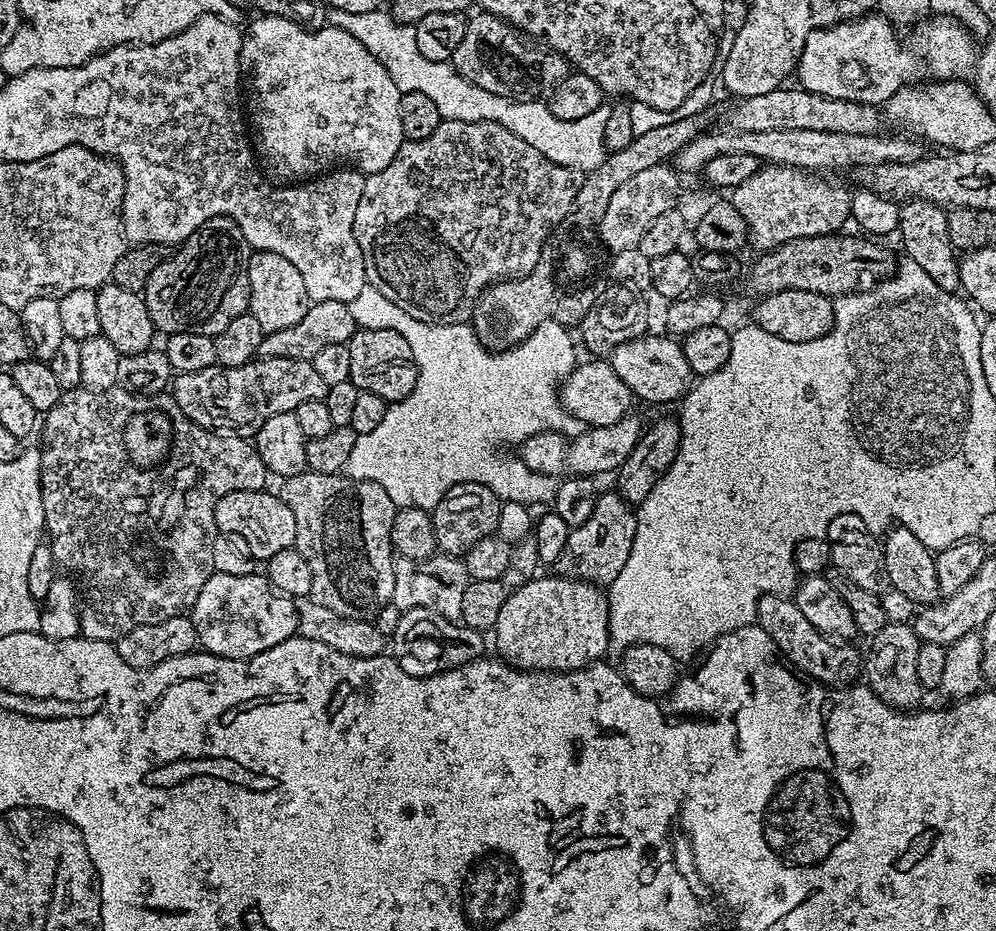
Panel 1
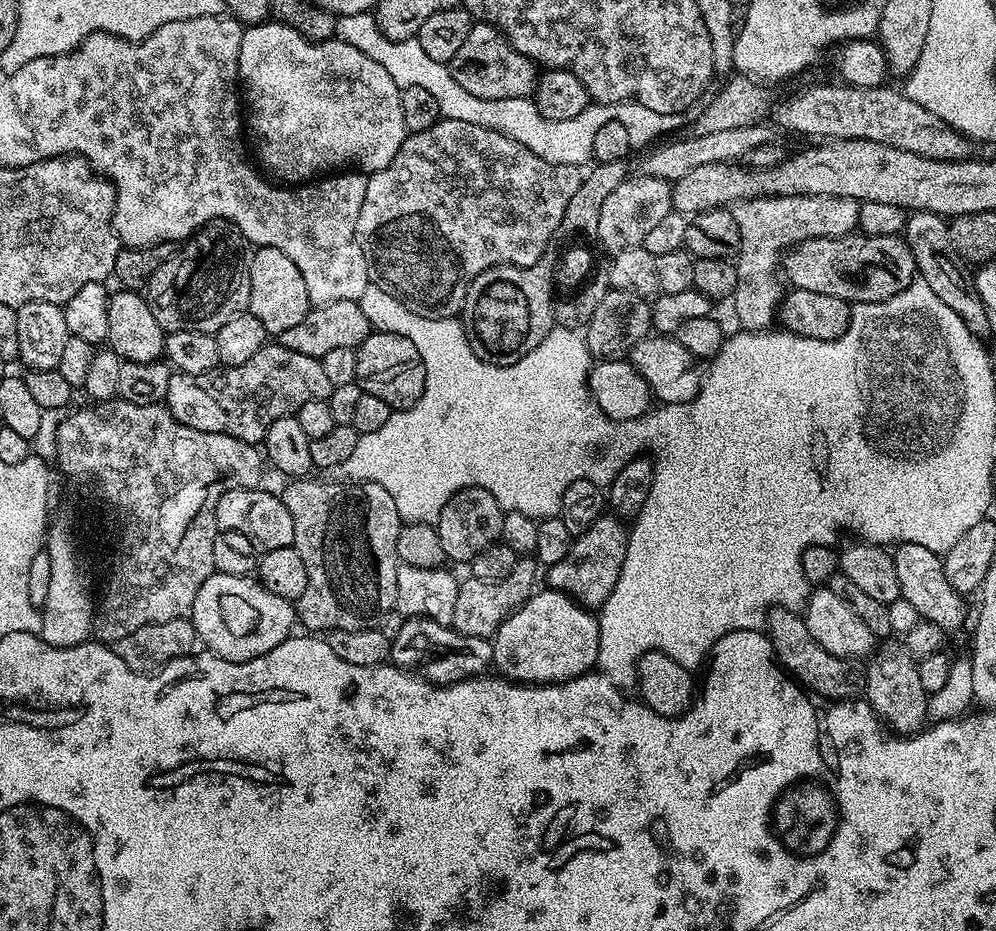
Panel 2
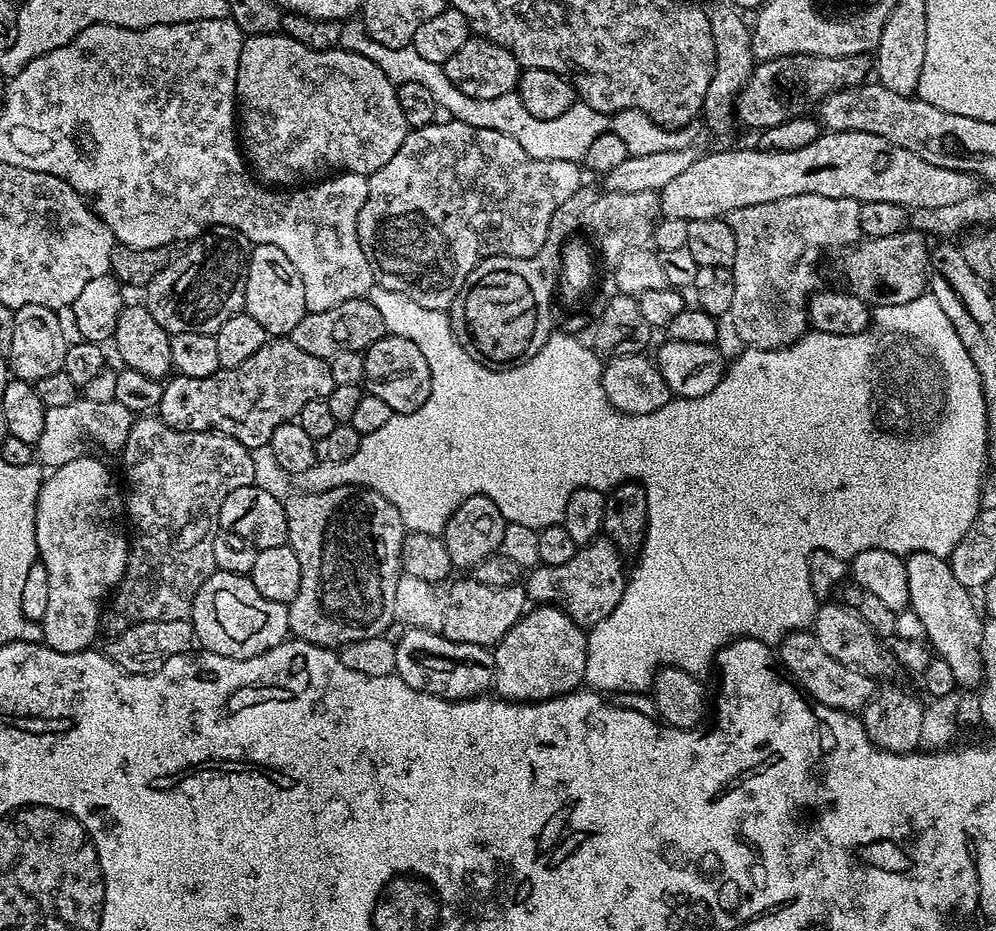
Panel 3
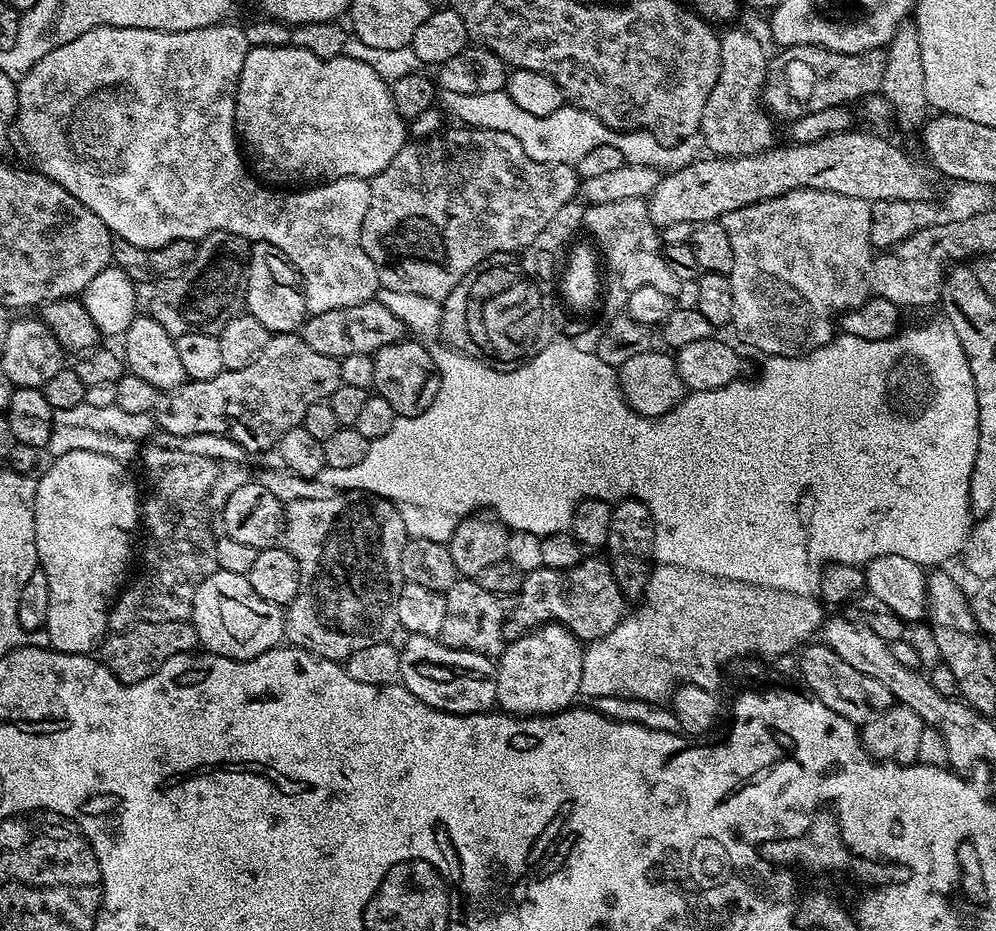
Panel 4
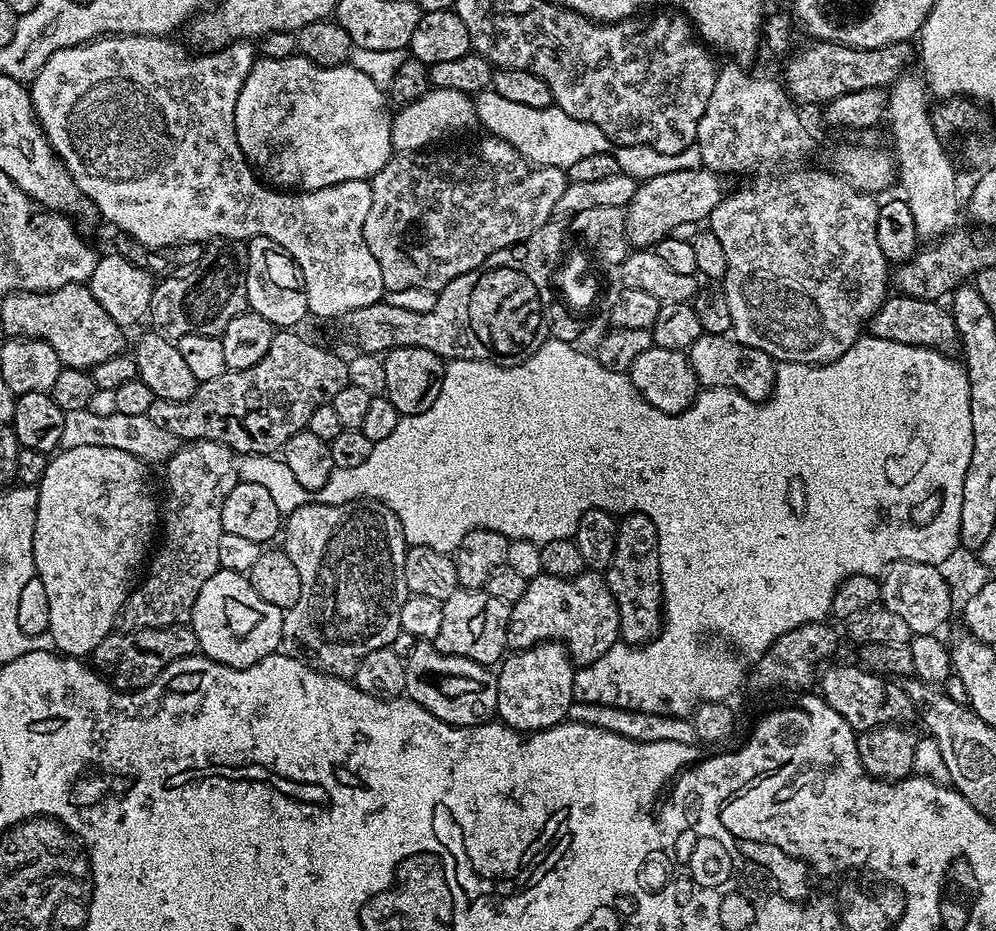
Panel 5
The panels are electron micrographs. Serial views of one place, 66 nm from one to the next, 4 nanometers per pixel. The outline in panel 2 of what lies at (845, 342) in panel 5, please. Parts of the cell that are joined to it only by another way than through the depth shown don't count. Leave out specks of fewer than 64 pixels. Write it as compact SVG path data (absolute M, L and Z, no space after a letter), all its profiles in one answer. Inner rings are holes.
M758 196L755 200L741 200L740 203L731 205L731 209L734 222L738 222L738 234L740 235L740 251L735 261L738 270L738 286L734 297L736 316L740 319L741 326L748 331L745 333L760 334L763 333L760 332L763 328L771 326L772 320L774 324L786 295L786 288L782 283L780 273L785 252L810 238L846 236L855 233L858 228L860 204L841 196Z

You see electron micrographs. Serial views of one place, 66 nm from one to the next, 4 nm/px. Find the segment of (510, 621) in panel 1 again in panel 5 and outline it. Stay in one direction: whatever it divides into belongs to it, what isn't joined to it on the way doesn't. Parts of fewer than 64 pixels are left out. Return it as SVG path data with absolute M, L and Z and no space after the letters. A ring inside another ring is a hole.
M541 642L533 648L521 648L505 655L496 672L498 706L496 716L499 723L508 724L519 732L541 732L568 720L568 711L574 703L574 678L576 668L568 649L556 642Z

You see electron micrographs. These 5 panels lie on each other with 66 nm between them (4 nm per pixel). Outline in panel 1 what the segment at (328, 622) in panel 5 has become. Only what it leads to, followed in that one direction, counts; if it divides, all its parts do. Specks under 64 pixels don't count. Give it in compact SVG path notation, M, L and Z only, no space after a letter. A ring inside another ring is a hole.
M303 472L302 474L294 474L293 476L283 477L281 488L278 488L278 495L282 498L282 502L286 502L286 506L290 506L290 511L294 513L294 523L298 529L296 535L295 548L300 551L302 558L306 558L307 564L310 565L310 600L320 608L325 608L325 613L334 616L345 616L346 618L354 618L355 620L367 620L375 617L378 610L382 610L382 606L386 606L392 602L394 594L394 578L396 577L397 561L394 559L392 543L390 542L390 530L394 526L394 518L398 511L396 503L390 498L390 494L386 494L386 490L382 490L382 486L378 486L378 482L366 482L365 480L353 480L347 474L318 474L317 472Z

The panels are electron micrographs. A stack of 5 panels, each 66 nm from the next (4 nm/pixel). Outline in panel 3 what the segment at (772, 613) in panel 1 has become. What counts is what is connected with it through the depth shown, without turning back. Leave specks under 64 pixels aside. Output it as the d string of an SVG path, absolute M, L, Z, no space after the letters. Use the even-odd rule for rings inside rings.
M811 631L792 632L780 641L778 651L780 651L780 656L778 652L779 663L780 660L784 663L783 671L819 704L825 704L843 712L860 714L863 713L869 700L876 695L877 681L873 680L871 676L862 674L856 668L842 666L842 662L830 658L830 654L826 654L826 650L822 650L822 646L818 646Z

